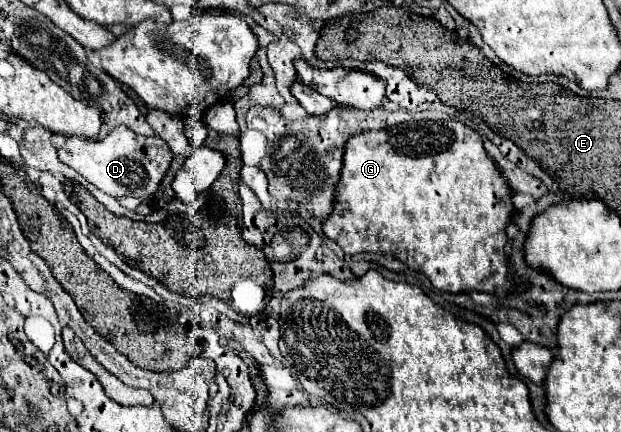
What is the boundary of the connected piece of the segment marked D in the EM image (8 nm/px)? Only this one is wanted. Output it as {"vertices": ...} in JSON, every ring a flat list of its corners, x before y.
{"vertices":[[118,126,104,140,66,138,64,146,58,150,58,160,76,170,84,180,94,184,98,190,114,198,122,196,146,198,158,190,158,184,172,162,172,152,168,144,158,136,146,138,128,130,126,126]]}

